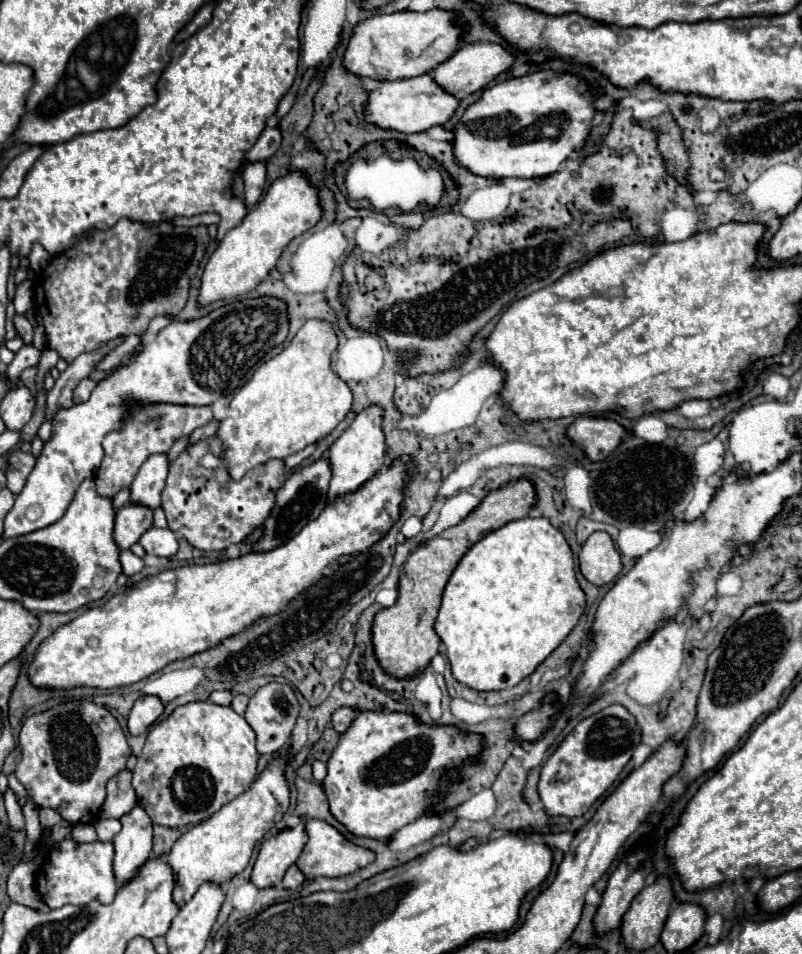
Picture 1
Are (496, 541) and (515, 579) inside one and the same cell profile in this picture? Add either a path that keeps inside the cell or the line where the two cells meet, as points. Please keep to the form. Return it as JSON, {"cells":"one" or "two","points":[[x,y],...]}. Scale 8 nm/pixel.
{"cells":"one","points":[[507,560]]}

